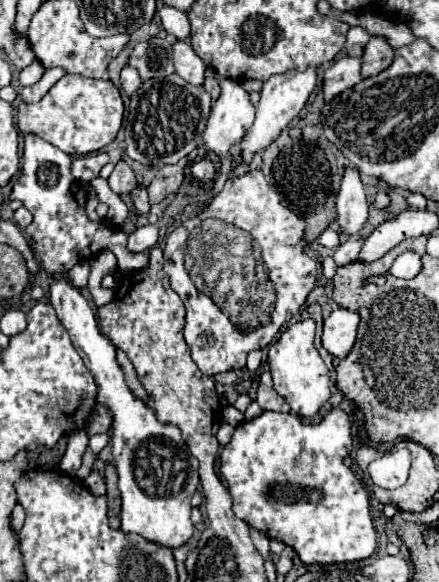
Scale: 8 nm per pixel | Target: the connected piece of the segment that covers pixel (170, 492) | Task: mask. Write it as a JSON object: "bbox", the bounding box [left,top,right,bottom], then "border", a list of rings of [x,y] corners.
{"bbox":[50,277,198,547],"border":[[[64,277],[50,279],[50,303],[58,319],[72,337],[72,343],[96,381],[96,401],[110,409],[110,443],[118,469],[118,489],[122,493],[122,531],[138,533],[166,547],[180,547],[192,537],[190,499],[198,487],[198,459],[186,449],[178,427],[160,423],[154,409],[138,399],[126,385],[116,361],[116,347],[98,329],[94,311],[82,293]]]}

